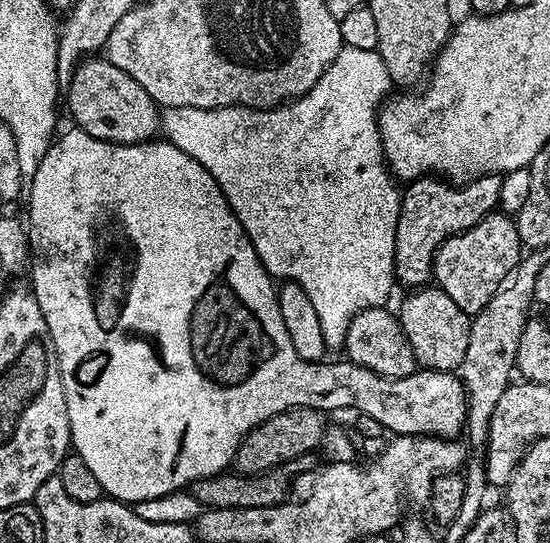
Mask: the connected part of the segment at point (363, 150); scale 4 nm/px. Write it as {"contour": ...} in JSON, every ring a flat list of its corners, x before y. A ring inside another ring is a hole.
{"contour":[[342,47,342,51,328,64,328,68,316,80,316,84,306,94,280,106,255,108,252,106,225,106,224,108,188,108,187,106,167,106,160,114,160,130,173,146,178,146,192,160,204,164,208,172,220,184,220,192,228,200,236,220,244,228,248,240,256,248,256,256,262,262,262,267,275,280,289,280,300,284,312,300,312,308,320,320,320,332,324,332,324,344,327,348,345,347,348,324,360,312,373,306,385,307,390,298,390,289,396,286,394,277,394,257,396,256,396,224,400,216,402,190,393,174,386,165,386,157,382,151,382,141,378,131,378,112,387,94,391,91,392,83,388,76,388,68,384,68,384,60,377,50,368,48]]}

